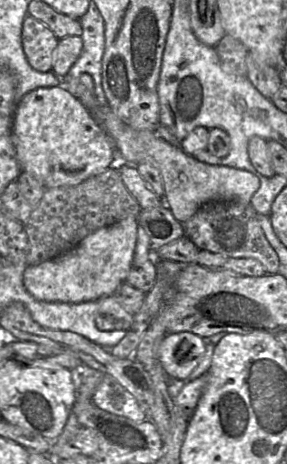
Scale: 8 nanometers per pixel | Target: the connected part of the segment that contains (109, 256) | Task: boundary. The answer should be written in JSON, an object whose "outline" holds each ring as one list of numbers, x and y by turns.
{"outline":[[126,218,89,234,69,251,38,265,27,265,23,274,26,290,37,300,82,303,113,295,126,281,132,267,137,220]]}

